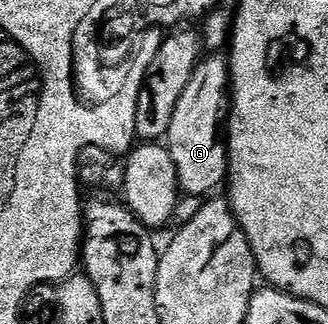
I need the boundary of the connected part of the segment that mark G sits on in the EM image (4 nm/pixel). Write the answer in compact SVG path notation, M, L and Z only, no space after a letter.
M221 55L206 56L197 62L187 88L179 95L179 104L175 107L175 115L171 115L167 134L167 148L175 163L177 184L182 194L201 197L226 184L229 154L223 130L230 105L229 62Z

